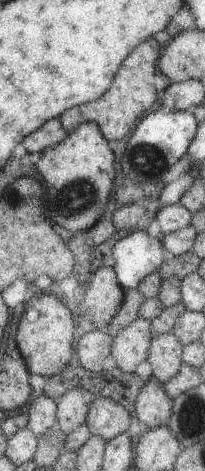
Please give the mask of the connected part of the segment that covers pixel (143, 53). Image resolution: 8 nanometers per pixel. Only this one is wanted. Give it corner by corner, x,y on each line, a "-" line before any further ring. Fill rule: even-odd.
152,36
133,48
125,60
119,64
117,72
109,83
109,88
99,98
68,108
58,116
65,132
73,132
84,122
93,122
97,124
99,132
107,141
127,137
135,126
135,122
144,116
145,110
150,108
157,98
153,88
153,76
155,76
155,60
159,58
159,48
160,44
157,44

